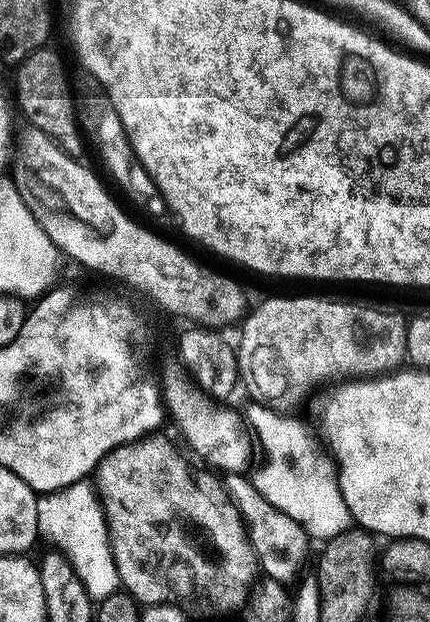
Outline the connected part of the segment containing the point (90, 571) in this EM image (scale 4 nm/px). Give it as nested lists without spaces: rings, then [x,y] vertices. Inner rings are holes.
[[[79,480],[68,488],[40,495],[37,499],[37,518],[40,531],[47,534],[55,542],[54,547],[67,557],[92,601],[103,601],[120,591],[117,566],[111,553],[107,517],[103,515],[98,491],[87,480]]]

